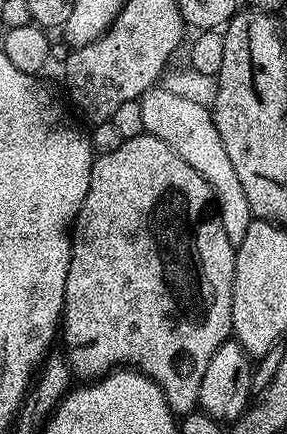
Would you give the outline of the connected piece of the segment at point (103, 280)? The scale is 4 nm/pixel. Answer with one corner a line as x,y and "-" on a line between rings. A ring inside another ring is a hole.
144,133
140,136
124,138
116,152
99,154
92,164
92,172
88,180
88,196
84,196
84,204
77,218
72,223
72,245
70,263
68,264
68,280
64,288
64,304
60,319
60,342
70,373
78,380
97,380
119,368
133,368
146,374
164,392
166,402
175,415
190,414
198,406
200,396
200,380
204,380
204,372
212,356
216,356
216,348
231,337
232,331
232,288
234,287
234,251
235,243
228,240
228,232
224,232
224,224
216,209
214,187
188,164
164,140

